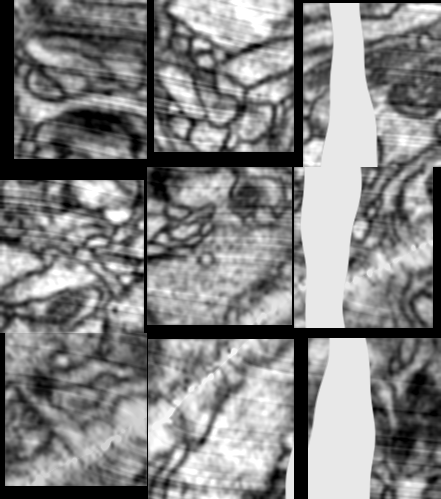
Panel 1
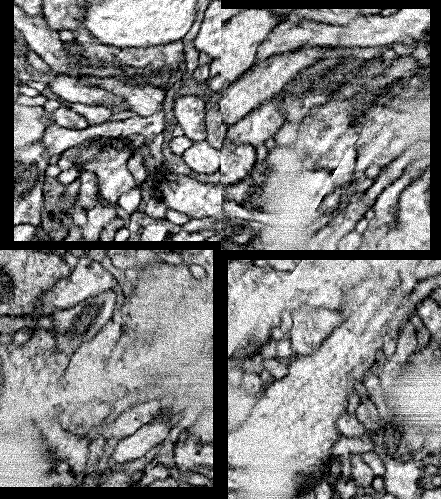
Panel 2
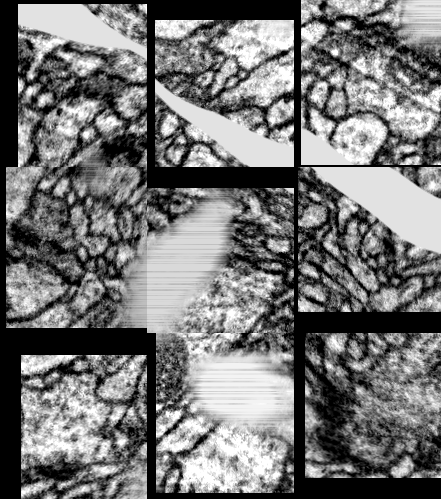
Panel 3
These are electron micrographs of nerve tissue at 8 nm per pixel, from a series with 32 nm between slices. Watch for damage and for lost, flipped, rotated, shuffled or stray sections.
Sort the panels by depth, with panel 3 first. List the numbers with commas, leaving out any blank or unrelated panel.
3, 1, 2

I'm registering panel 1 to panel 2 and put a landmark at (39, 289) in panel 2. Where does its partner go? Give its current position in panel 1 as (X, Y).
(10, 280)

